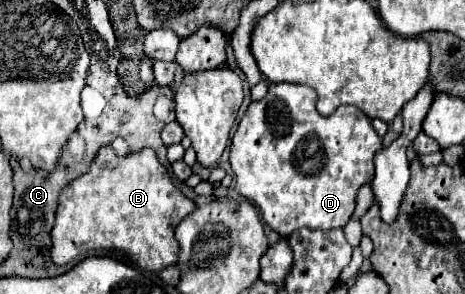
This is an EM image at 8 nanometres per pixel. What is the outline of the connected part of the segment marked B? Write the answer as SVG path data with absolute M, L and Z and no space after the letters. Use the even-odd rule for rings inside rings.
M109 145L101 147L91 169L61 191L57 221L51 231L51 259L57 265L67 265L73 257L111 247L125 251L141 269L159 273L177 263L179 243L175 229L195 207L173 185L153 149L117 157Z

